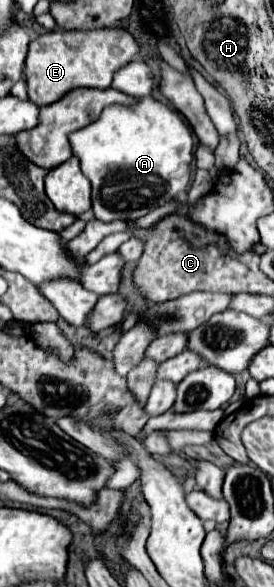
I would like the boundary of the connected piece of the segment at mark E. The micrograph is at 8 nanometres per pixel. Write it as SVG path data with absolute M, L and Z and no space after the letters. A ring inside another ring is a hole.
M112 28L112 30L56 30L56 32L46 32L40 34L30 42L30 50L26 56L24 64L24 80L28 86L28 100L34 102L36 106L48 106L56 100L60 100L66 92L74 88L108 88L112 84L112 76L116 70L126 66L130 60L134 60L138 54L138 44L136 40L122 28ZM68 44L78 44L78 50L72 50Z

